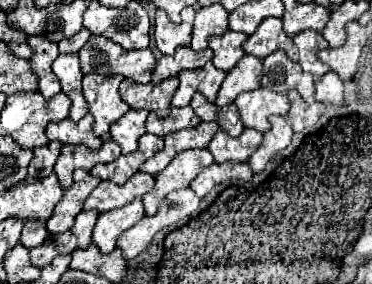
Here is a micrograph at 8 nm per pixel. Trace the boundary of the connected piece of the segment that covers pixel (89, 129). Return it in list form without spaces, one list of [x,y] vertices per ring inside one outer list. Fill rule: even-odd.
[[[87,114],[79,122],[73,122],[69,118],[49,124],[45,130],[49,140],[57,140],[61,144],[85,144],[89,148],[99,148],[103,140],[93,134],[93,116]]]

